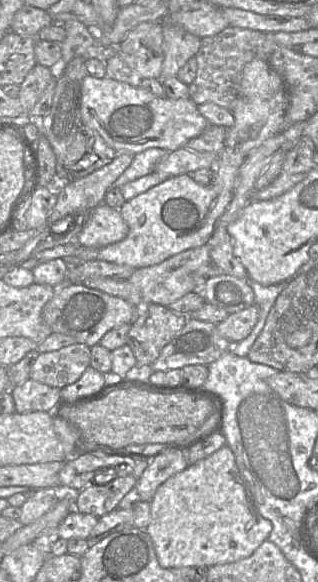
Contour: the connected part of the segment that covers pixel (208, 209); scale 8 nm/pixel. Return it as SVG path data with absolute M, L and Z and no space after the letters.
M250 61L243 68L237 98L230 106L234 123L227 128L224 147L218 154L217 162L210 168L217 174L215 185L204 187L194 181L190 174L169 177L126 200L119 208L129 228L127 236L121 241L101 248L77 243L58 245L37 253L20 266L32 270L37 265L56 258L75 257L83 262L103 260L137 269L157 265L173 255L205 245L213 234L216 222L232 200L235 179L248 154L286 127L287 102L283 78L265 61Z

